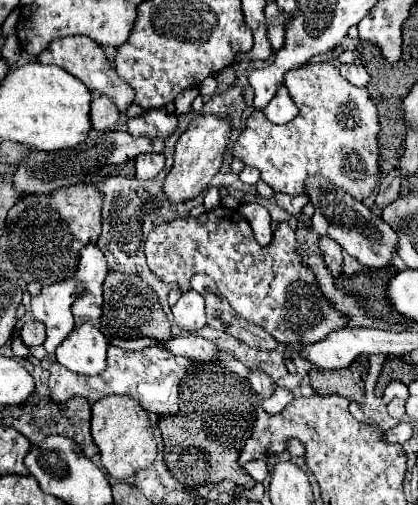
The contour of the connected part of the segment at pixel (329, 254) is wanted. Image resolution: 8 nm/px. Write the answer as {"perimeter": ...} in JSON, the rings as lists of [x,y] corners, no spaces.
{"perimeter":[[[322,237],[318,247],[324,253],[324,261],[326,261],[328,269],[332,271],[332,275],[338,277],[342,273],[342,247],[328,237]]]}

